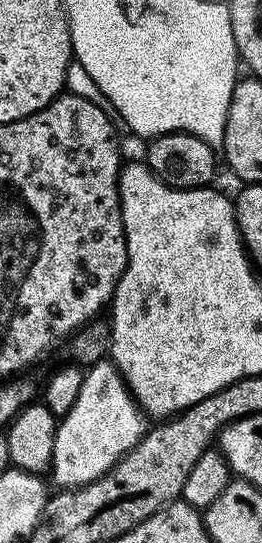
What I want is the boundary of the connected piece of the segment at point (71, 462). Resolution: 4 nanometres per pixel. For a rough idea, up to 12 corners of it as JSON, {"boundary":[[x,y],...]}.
{"boundary":[[113,362],[87,367],[59,419],[50,478],[98,480],[145,415]]}

